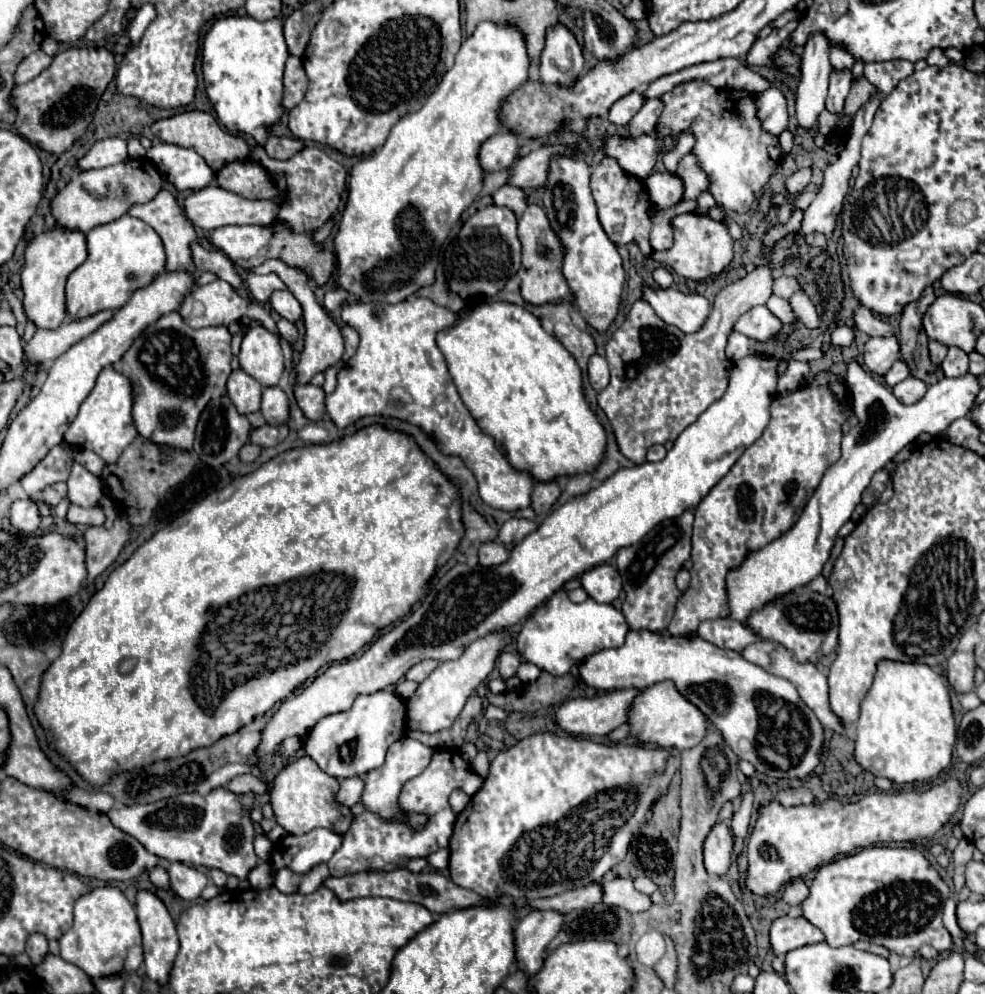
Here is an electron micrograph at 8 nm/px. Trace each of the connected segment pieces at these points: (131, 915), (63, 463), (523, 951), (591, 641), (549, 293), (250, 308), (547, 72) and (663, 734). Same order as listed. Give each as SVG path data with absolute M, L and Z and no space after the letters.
M95 888L75 902L75 922L67 934L59 938L61 958L79 966L91 978L107 978L119 972L135 972L143 962L141 930L133 904L119 888Z
M53 446L49 454L19 482L29 496L39 494L45 486L55 482L65 482L71 472L71 456L63 446Z
M531 910L515 926L517 964L533 978L541 966L547 944L557 936L565 914L557 910Z
M559 590L523 622L517 634L517 652L551 676L565 676L571 672L571 664L581 664L595 650L621 646L627 632L629 626L623 614L611 604L599 604L593 598L575 604L567 598L565 590Z
M531 204L525 214L519 218L519 240L523 246L523 262L517 272L521 280L521 296L525 302L541 306L541 304L557 304L561 300L573 302L573 292L563 276L563 260L565 260L565 246L561 244L559 236L553 232L549 218L543 208Z
M215 280L215 282L211 282L211 284L197 286L197 288L183 300L183 304L181 304L181 308L179 308L179 314L183 316L183 322L187 322L191 328L205 328L205 326L219 326L219 324L229 326L231 322L237 322L241 316L249 316L251 320L261 322L269 332L275 332L275 334L279 336L277 326L275 326L275 320L271 318L271 314L269 314L265 308L261 308L259 304L241 298L241 296L231 288L231 284L227 284L225 280Z
M561 22L547 28L545 46L539 54L539 80L571 88L583 72L583 54L575 34Z
M657 682L639 692L629 706L627 724L631 736L639 744L653 744L665 750L695 748L707 730L707 718L703 718L703 712L697 706L691 706L691 702L675 690L673 682Z

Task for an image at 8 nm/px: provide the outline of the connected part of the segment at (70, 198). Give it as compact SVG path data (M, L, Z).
M129 158L127 162L119 162L115 166L99 168L99 170L83 170L71 178L71 182L57 192L57 196L51 200L49 216L53 218L53 224L63 230L83 230L89 232L95 226L107 224L123 214L135 204L135 202L149 202L155 198L155 190L163 186L163 180L155 166L145 158Z

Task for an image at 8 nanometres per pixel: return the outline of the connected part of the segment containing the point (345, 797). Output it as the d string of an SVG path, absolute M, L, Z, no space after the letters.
M351 776L351 778L343 778L341 780L341 790L337 794L337 800L345 806L353 806L361 800L365 788L365 780L361 776Z

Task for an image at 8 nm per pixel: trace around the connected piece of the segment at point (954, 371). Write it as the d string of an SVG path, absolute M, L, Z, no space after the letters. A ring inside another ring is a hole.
M955 346L949 348L949 354L947 358L943 360L943 372L945 376L963 376L969 372L969 360L967 360L967 354Z

